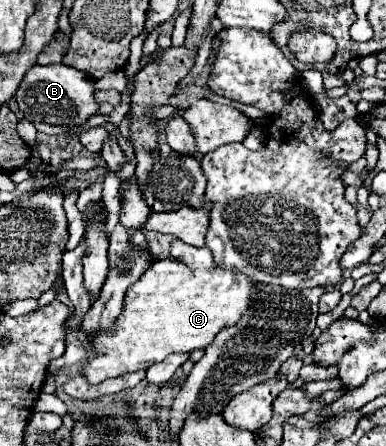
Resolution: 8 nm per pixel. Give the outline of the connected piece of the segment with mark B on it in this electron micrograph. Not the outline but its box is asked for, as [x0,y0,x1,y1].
[16,64,98,134]

